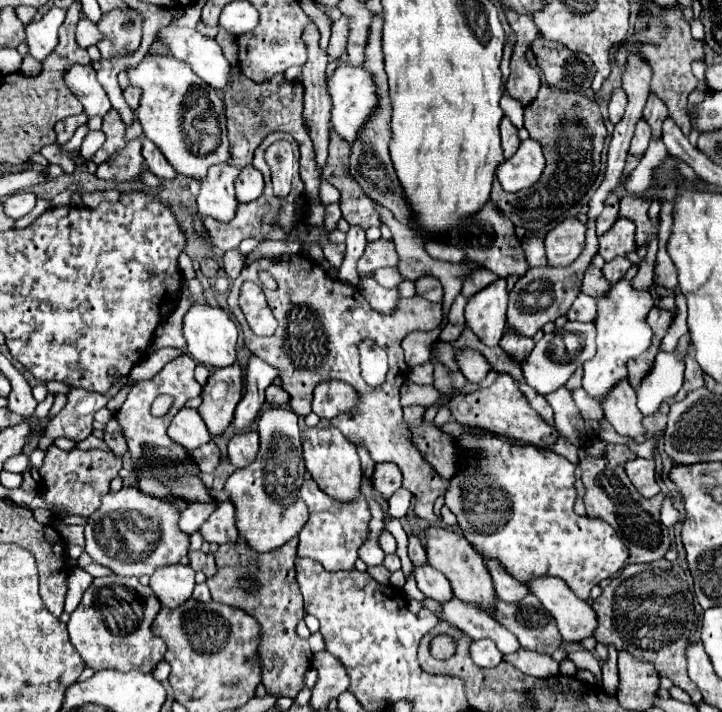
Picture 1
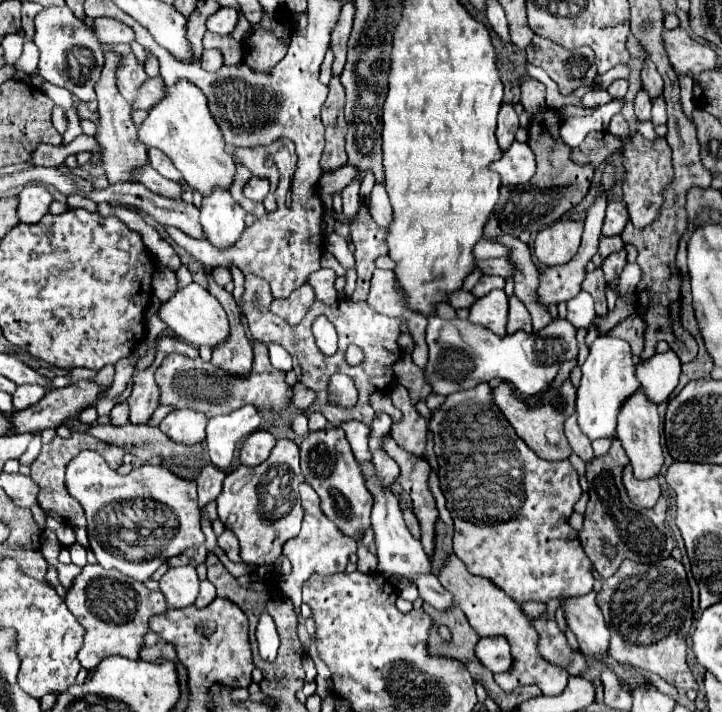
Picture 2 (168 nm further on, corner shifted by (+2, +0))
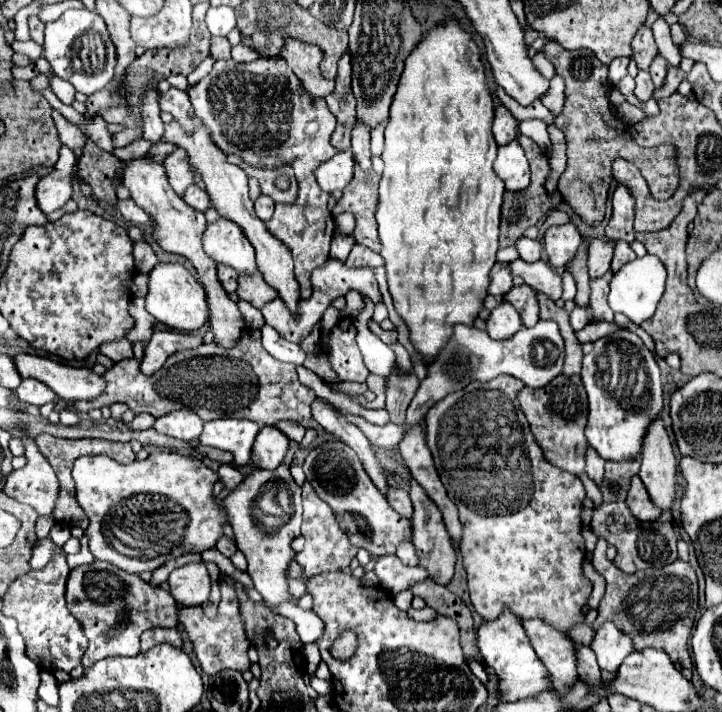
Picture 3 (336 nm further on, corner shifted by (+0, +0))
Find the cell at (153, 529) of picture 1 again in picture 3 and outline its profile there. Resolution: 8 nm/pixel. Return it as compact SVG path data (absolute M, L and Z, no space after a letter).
M154 450L146 460L134 460L130 464L118 464L108 456L80 456L74 462L72 476L76 482L76 500L90 520L88 528L84 530L90 552L96 560L112 562L124 572L152 572L182 554L200 554L208 548L214 548L216 542L224 536L222 526L230 522L224 506L218 504L218 498L212 494L214 484L218 482L218 472L208 468L192 454L182 454L176 450Z

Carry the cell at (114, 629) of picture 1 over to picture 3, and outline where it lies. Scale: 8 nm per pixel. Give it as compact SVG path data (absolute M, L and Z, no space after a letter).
M98 562L82 564L70 570L68 584L66 584L66 602L74 618L84 628L84 634L88 638L88 650L82 656L82 666L90 668L94 662L108 658L108 656L136 656L140 652L140 634L154 626L176 626L176 602L170 592L162 590L160 586L152 586L144 582L138 574L128 574L120 568L116 568L110 562Z

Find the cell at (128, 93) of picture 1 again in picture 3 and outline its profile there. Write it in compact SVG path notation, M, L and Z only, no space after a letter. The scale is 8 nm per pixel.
M170 88L166 94L160 96L160 110L170 112L176 122L180 122L180 126L188 132L194 132L196 128L196 118L190 114L190 98L188 92L178 90L178 88Z

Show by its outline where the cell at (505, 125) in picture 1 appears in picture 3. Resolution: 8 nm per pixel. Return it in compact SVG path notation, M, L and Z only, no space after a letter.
M502 104L494 110L494 126L492 126L492 132L494 132L494 138L496 138L496 142L500 146L512 142L516 138L516 134L518 134L518 120Z

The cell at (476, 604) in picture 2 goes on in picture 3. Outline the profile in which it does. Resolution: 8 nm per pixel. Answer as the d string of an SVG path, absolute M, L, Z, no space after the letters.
M524 620L522 622L536 654L552 674L554 688L566 694L576 682L576 644L554 626L544 620Z

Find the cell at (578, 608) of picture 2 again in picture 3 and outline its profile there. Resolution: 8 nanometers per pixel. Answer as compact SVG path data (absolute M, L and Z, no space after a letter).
M606 622L596 630L594 642L590 648L596 652L598 664L602 670L616 672L626 656L634 652L634 642L622 630L618 630L612 622Z

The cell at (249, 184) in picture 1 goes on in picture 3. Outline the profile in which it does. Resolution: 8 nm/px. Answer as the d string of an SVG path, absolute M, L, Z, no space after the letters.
M260 196L256 202L254 202L254 208L256 208L256 214L260 216L260 220L270 220L272 214L274 214L274 200L270 196Z

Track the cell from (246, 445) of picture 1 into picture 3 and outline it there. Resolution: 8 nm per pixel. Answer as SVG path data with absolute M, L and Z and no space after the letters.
M264 426L252 448L252 464L264 470L276 470L288 450L288 438L274 426Z

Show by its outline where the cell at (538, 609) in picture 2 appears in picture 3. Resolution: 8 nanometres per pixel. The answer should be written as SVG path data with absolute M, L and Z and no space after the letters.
M578 624L578 626L574 626L574 628L568 632L568 636L570 636L578 646L588 646L588 644L592 642L592 638L594 638L594 628L590 628L590 626L586 626L586 624Z

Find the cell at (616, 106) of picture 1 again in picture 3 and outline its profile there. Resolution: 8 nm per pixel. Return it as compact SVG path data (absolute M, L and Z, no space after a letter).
M616 58L616 60L612 60L612 64L610 64L610 74L608 74L608 78L610 78L612 84L616 84L620 78L624 78L624 76L628 74L628 72L626 72L628 62L630 62L630 58Z

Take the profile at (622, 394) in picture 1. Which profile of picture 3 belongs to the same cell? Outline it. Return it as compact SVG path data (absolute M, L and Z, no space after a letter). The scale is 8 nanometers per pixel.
M656 420L656 424L648 428L640 462L642 462L640 478L652 502L660 510L672 510L674 498L676 498L678 462L676 462L670 438L662 426L662 420Z

